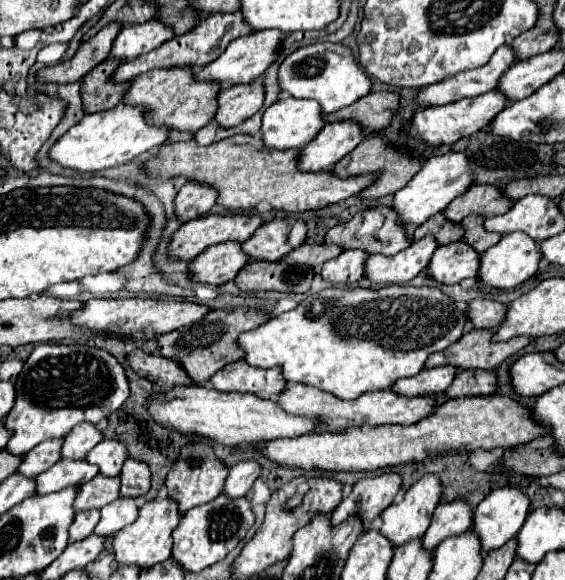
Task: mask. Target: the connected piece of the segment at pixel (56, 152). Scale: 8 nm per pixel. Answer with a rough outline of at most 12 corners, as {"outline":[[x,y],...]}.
{"outline":[[149,110],[85,114],[49,156],[77,172],[127,164],[169,138]]}

